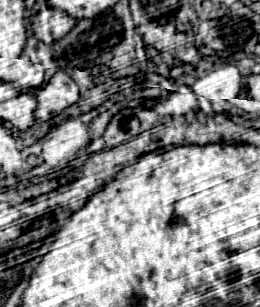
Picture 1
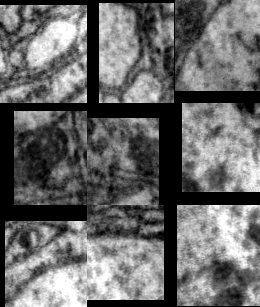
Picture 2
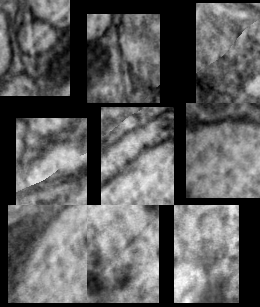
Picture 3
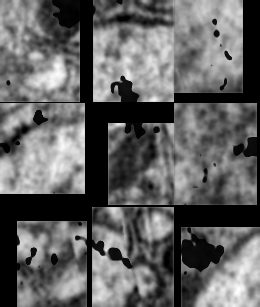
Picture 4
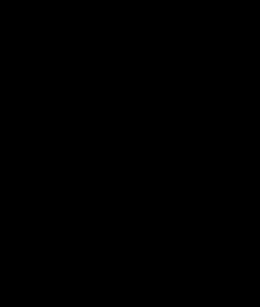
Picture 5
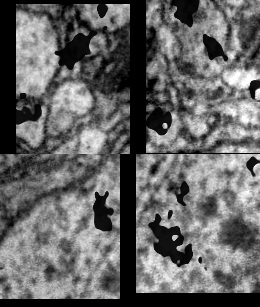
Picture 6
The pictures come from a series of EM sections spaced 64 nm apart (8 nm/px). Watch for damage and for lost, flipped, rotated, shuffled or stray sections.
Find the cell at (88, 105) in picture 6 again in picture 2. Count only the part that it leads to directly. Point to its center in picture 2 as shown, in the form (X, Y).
(147, 91)

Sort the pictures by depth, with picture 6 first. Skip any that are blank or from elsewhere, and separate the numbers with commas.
6, 4, 3, 2, 1

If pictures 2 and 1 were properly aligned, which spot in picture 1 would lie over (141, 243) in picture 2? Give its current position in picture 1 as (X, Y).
(253, 152)

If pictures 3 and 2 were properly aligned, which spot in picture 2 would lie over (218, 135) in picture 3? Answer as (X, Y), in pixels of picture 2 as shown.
(96, 248)

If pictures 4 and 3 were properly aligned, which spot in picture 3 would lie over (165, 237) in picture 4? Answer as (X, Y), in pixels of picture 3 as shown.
(47, 50)

